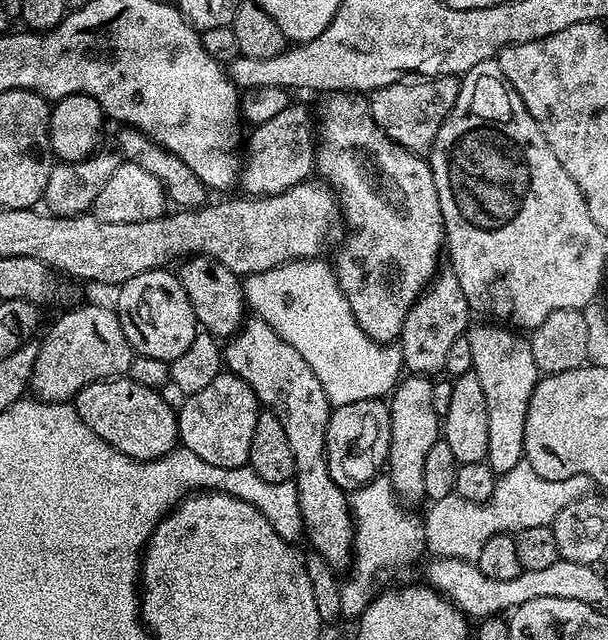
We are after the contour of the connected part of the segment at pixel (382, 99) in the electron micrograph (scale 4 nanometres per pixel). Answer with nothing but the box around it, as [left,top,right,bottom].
[368,77,459,154]

